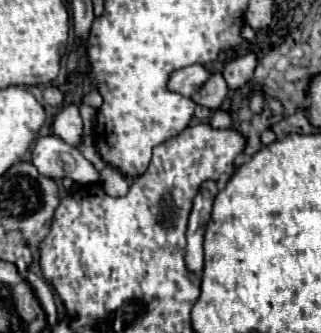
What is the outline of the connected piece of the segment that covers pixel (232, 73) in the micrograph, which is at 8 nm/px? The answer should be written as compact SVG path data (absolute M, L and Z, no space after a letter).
M250 51L250 53L226 63L222 75L224 75L230 89L240 89L252 79L254 69L256 69L256 55Z

